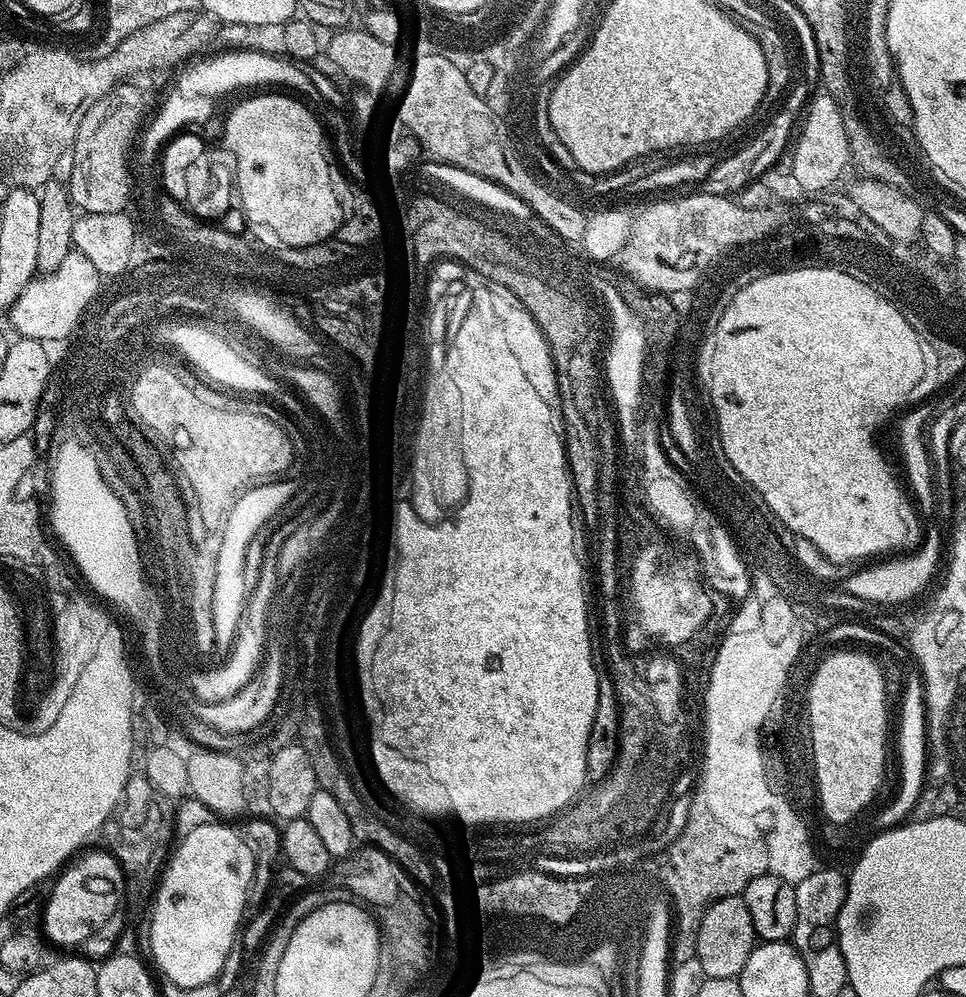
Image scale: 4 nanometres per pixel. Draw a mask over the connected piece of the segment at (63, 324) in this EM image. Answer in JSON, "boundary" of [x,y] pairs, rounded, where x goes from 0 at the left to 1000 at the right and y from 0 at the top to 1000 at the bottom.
{"boundary":[[[73,260],[64,263],[55,273],[38,276],[23,291],[21,298],[13,303],[10,310],[12,329],[18,338],[26,341],[42,342],[49,337],[72,335],[84,324],[85,318],[92,312],[87,300],[95,299],[96,280],[81,283],[77,277],[80,272]]]}

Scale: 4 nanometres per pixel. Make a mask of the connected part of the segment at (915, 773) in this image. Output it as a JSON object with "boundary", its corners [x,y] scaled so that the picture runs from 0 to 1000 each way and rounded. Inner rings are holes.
{"boundary":[[[944,669],[937,675],[934,688],[934,706],[932,708],[932,734],[930,752],[932,754],[932,786],[930,797],[907,820],[907,832],[918,834],[941,821],[940,816],[947,810],[961,780],[963,747],[960,733],[960,706],[957,698],[957,680],[951,669]]]}

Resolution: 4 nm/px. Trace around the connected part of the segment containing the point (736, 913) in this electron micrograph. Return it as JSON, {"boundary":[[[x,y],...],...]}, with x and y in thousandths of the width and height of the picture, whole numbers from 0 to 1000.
{"boundary":[[[766,897],[739,904],[729,914],[729,920],[718,932],[718,959],[727,967],[730,980],[734,983],[765,980],[772,969],[772,961],[776,961],[784,946],[785,940],[776,921],[776,913]]]}

